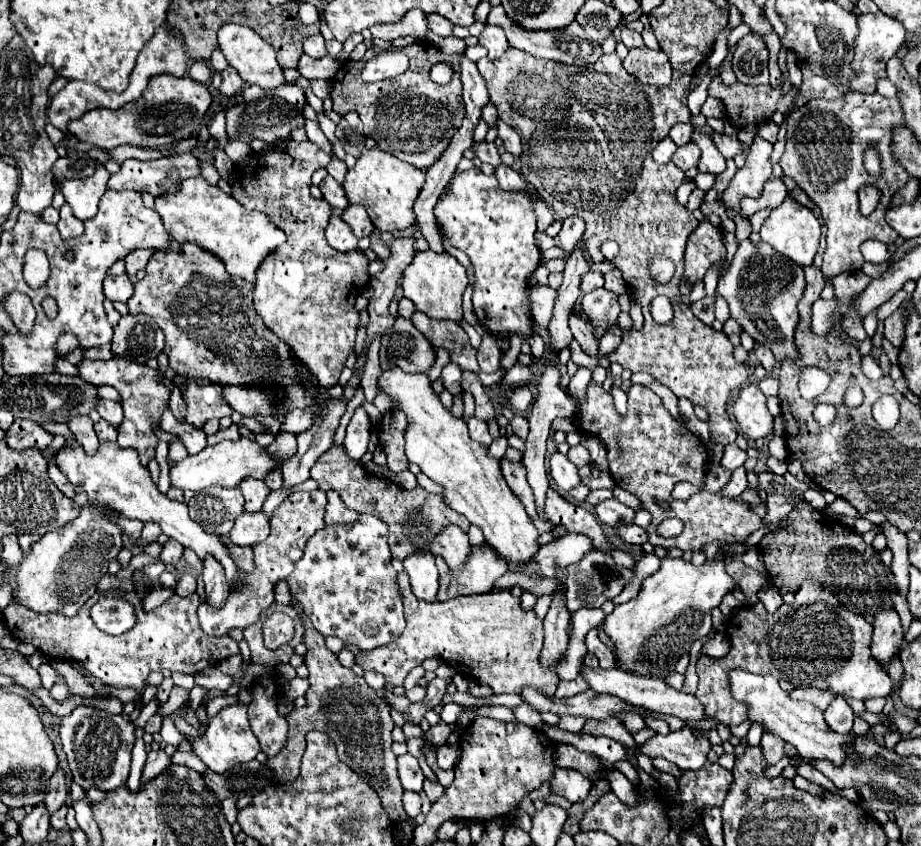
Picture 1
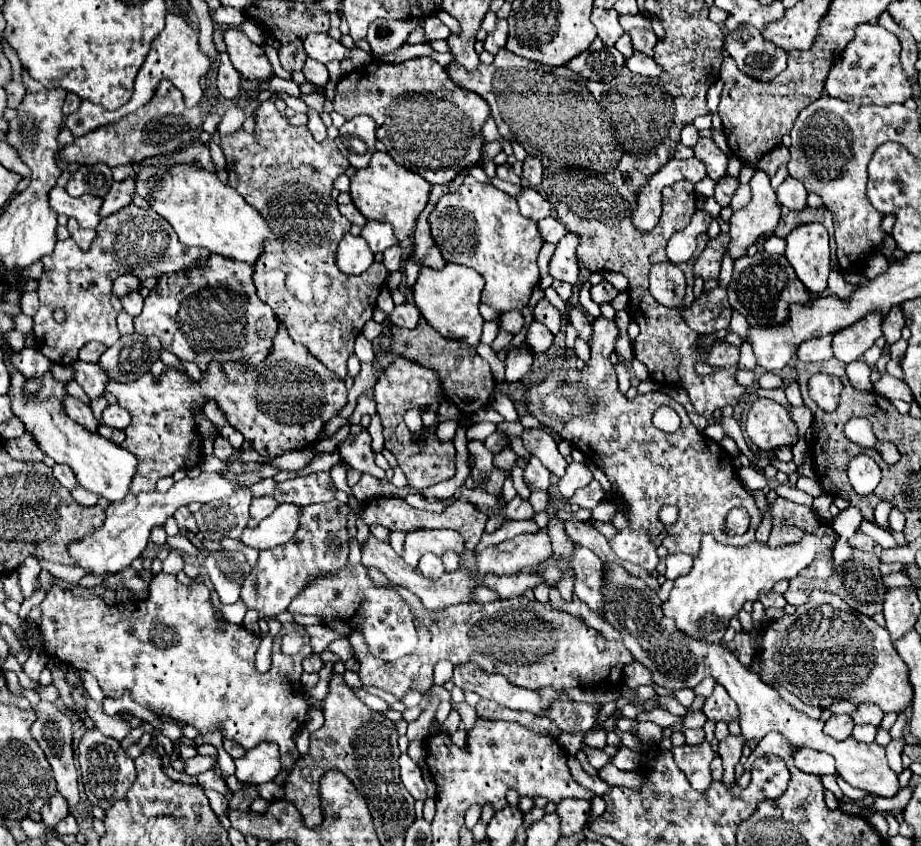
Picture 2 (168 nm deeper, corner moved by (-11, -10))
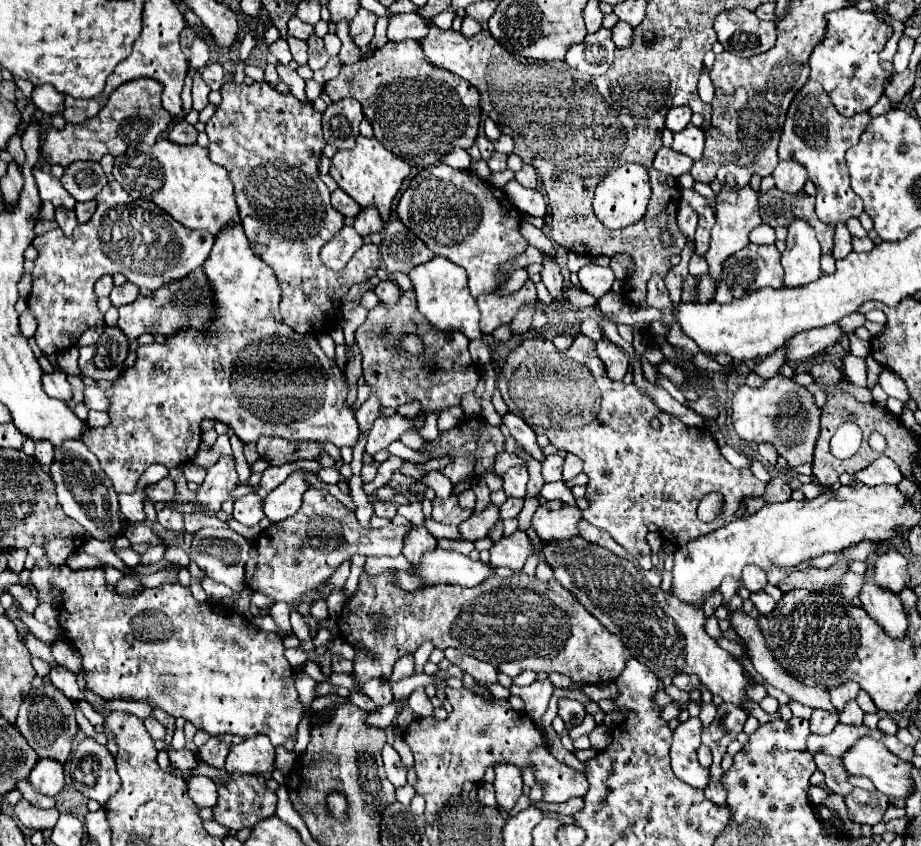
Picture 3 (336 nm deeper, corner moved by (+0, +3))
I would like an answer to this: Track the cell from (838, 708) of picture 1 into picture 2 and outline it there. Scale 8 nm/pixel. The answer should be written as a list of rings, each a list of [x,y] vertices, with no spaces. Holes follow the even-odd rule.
[[[837,714],[837,716],[833,716],[833,718],[829,718],[825,722],[827,734],[831,734],[833,738],[839,738],[839,740],[849,738],[853,726],[855,726],[855,722],[853,722],[853,718],[849,714]]]

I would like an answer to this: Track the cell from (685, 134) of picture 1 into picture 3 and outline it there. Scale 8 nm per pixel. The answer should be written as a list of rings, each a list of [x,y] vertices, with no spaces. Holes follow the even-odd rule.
[[[672,107],[666,115],[666,127],[676,133],[676,131],[682,131],[688,123],[690,123],[690,117],[692,117],[692,109],[688,107]]]

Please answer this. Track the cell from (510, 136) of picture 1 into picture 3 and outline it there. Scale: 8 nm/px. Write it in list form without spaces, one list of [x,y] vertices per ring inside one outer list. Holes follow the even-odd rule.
[[[524,165],[524,167],[522,167],[522,171],[518,171],[518,173],[516,173],[516,181],[518,181],[518,183],[522,183],[524,187],[528,187],[528,189],[536,189],[536,187],[538,187],[536,173],[534,173],[534,169],[532,169],[530,165]]]

